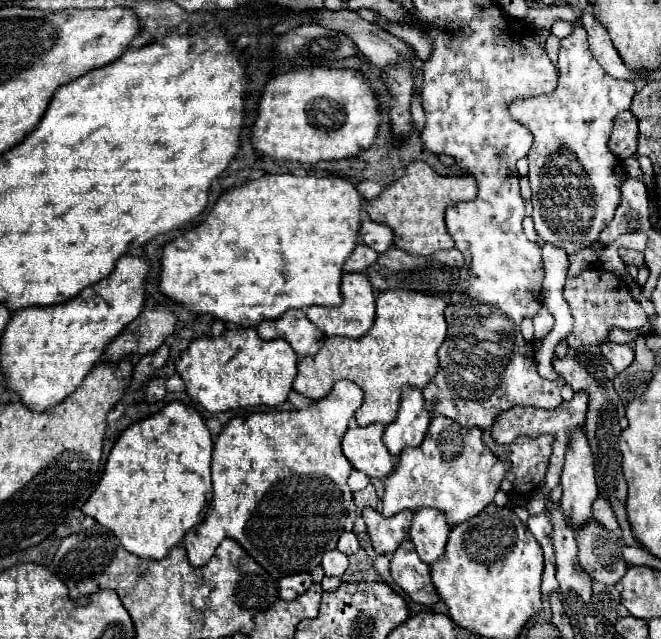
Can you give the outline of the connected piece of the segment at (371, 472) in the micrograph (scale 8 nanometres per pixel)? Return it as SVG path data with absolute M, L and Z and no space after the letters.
M366 425L366 427L350 427L342 439L342 451L348 461L364 471L368 477L384 479L394 471L394 457L382 441L384 425Z

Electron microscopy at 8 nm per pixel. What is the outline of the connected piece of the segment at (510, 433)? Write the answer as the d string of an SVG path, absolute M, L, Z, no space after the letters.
M576 391L574 397L570 401L560 403L556 409L534 409L534 407L512 407L502 411L492 425L492 437L496 443L500 445L508 445L514 441L514 437L520 435L546 435L546 433L554 433L556 441L554 441L554 453L550 457L550 467L546 473L546 479L542 483L542 493L548 497L550 491L560 483L560 471L564 465L564 453L568 447L568 439L574 427L584 425L584 417L586 417L586 405L588 405L588 395L584 391Z

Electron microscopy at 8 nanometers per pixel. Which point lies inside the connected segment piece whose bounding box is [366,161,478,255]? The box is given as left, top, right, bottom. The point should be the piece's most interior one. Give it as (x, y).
(413, 207)

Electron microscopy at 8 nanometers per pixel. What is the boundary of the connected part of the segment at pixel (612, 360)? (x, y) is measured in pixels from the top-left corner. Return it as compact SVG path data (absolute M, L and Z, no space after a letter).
M604 343L600 347L602 355L608 359L608 363L616 369L616 373L622 373L632 361L634 361L634 351L628 345L616 345L616 343Z

